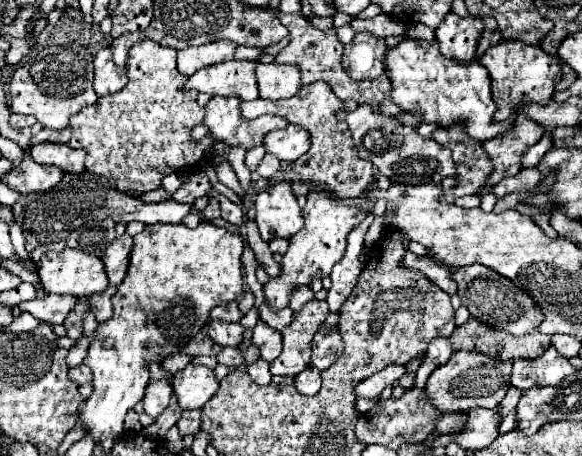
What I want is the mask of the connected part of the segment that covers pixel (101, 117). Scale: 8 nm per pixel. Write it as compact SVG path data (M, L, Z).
M138 41L130 49L128 63L128 83L120 93L100 97L92 107L84 107L70 119L72 139L70 147L86 151L86 169L94 175L106 177L118 191L124 193L146 193L160 187L160 181L168 173L176 173L178 169L198 167L200 161L208 159L208 149L214 143L210 135L206 135L200 143L190 141L190 129L204 119L204 107L196 103L196 93L182 91L186 81L184 75L176 71L176 49L162 47L154 41Z

